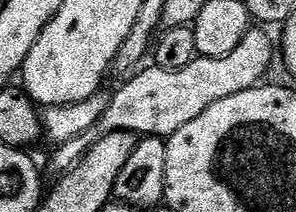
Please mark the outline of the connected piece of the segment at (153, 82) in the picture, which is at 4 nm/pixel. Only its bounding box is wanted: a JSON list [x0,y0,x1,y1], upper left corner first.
[51,27,277,175]

